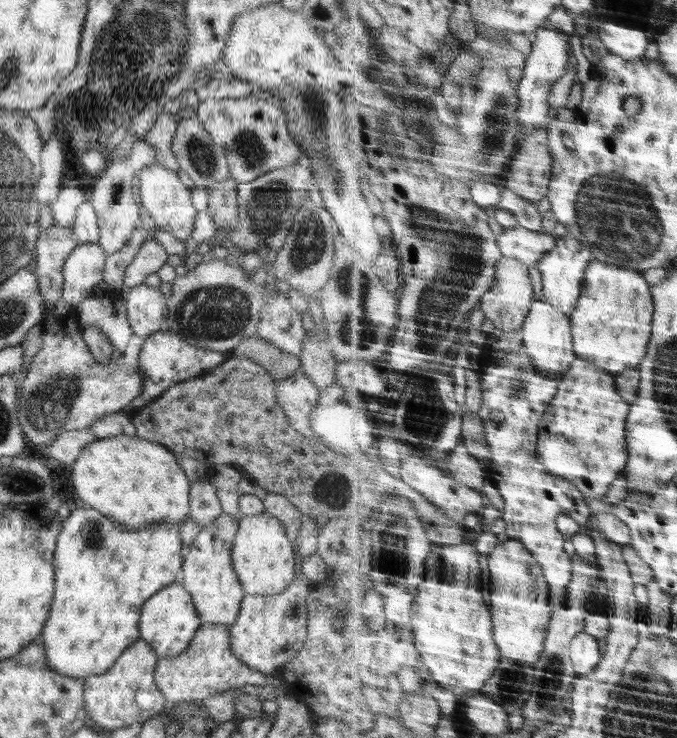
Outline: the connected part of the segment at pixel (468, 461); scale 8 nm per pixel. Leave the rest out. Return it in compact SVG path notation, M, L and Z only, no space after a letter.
M460 444L460 448L456 448L456 452L452 452L452 456L450 456L450 472L462 484L476 488L476 486L484 486L486 472L490 472L490 470L484 470L480 460L476 456L472 456L472 452L466 448L466 444Z

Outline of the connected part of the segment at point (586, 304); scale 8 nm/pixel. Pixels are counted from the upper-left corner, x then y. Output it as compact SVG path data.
M594 260L587 270L586 282L583 284L583 295L572 316L572 328L575 333L575 351L578 357L584 358L610 373L618 376L626 369L634 369L647 358L654 335L656 301L650 281L640 269L622 267L606 261Z

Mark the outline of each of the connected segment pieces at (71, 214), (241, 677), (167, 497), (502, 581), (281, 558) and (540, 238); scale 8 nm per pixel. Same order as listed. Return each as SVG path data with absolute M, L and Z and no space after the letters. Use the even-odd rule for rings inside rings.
M64 187L59 190L58 200L50 204L53 225L60 228L72 228L78 207L85 201L88 190L78 187Z
M204 623L201 625L188 648L174 658L159 658L154 682L168 701L168 705L180 702L200 702L219 695L232 688L244 686L274 686L282 688L287 684L274 674L267 675L252 669L232 653L229 626L224 624Z
M118 435L96 438L82 449L80 456L74 461L71 482L81 500L90 504L124 528L142 528L144 524L179 523L189 516L190 481L178 464L177 457L164 445L144 440L138 435Z
M508 540L496 547L494 554L486 557L488 583L494 584L492 596L492 614L496 620L496 642L500 650L508 658L516 658L522 662L538 662L544 652L546 636L549 634L553 619L551 582L544 576L542 564L534 558L534 553L524 546L520 540Z
M268 511L256 515L243 515L232 546L232 566L243 585L245 594L274 596L287 589L296 572L295 543L288 539L280 519Z
M522 226L503 230L500 236L504 256L516 257L529 265L538 264L556 246L557 238L552 233L529 230Z

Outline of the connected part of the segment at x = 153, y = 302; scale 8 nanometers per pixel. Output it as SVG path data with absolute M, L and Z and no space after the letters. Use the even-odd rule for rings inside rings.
M144 283L127 290L127 320L136 336L147 337L161 330L167 312L167 297Z

